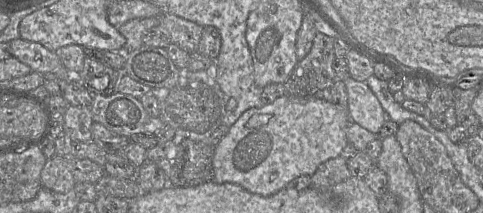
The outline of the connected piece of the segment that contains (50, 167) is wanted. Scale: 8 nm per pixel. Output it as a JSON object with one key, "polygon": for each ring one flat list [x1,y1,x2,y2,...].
{"polygon":[[53,156,44,164,40,173,42,188,57,193,67,193,76,183,71,171,71,157]]}

